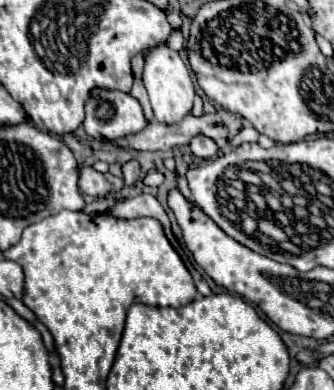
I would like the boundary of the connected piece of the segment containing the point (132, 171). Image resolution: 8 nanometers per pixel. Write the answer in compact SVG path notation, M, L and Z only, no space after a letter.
M126 161L124 165L122 165L122 175L126 177L126 185L134 185L138 179L140 179L140 163L138 161Z

